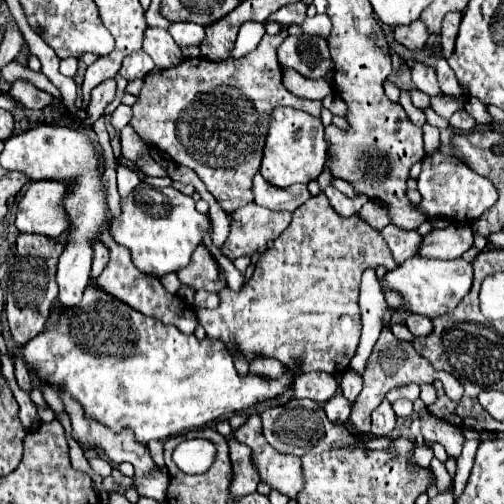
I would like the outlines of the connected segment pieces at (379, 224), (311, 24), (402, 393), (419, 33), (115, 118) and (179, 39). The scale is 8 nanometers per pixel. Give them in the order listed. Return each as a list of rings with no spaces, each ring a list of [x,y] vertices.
[[[368,200],[358,214],[364,218],[366,224],[372,224],[374,230],[382,230],[384,226],[390,224],[388,210],[380,202],[376,202],[376,200]]]
[[[316,14],[314,18],[306,18],[302,22],[302,32],[304,34],[318,34],[318,36],[328,38],[330,28],[332,28],[332,24],[330,24],[330,20],[328,20],[326,14]]]
[[[406,384],[406,386],[398,386],[398,388],[392,388],[388,394],[386,394],[386,400],[388,402],[394,402],[398,398],[408,398],[408,400],[416,400],[420,396],[420,386],[418,384]]]
[[[416,20],[408,26],[394,28],[394,38],[410,50],[420,50],[420,48],[424,48],[424,44],[428,40],[428,28],[424,26],[422,20]]]
[[[120,104],[112,114],[110,114],[110,124],[116,132],[120,132],[128,122],[132,120],[132,108],[130,106],[124,106]]]
[[[172,22],[168,26],[168,32],[174,38],[174,42],[182,48],[198,46],[204,42],[204,28],[194,22]]]

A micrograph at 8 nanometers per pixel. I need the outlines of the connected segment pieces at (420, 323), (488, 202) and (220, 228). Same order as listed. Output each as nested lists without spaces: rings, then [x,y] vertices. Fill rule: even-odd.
[[[410,314],[406,318],[406,326],[414,336],[428,336],[432,332],[432,320],[420,318],[420,314]]]
[[[436,152],[432,158],[422,160],[422,174],[418,178],[418,190],[422,194],[420,208],[432,218],[436,214],[446,216],[450,222],[476,222],[496,200],[498,192],[488,178],[478,176],[466,164],[452,156]]]
[[[218,202],[208,204],[210,206],[210,218],[214,224],[214,242],[220,246],[224,242],[224,238],[228,236],[228,226],[230,226],[230,218],[228,214],[218,206]]]

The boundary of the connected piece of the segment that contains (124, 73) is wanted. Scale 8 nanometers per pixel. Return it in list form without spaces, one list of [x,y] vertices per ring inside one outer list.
[[[138,50],[138,52],[132,52],[124,60],[124,64],[120,68],[120,76],[126,80],[136,80],[136,78],[144,78],[152,68],[154,68],[152,58],[148,58],[148,54],[144,50]]]

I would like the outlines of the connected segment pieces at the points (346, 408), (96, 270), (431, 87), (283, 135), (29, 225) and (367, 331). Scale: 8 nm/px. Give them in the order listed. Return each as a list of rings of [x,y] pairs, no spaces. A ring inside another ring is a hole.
[[[336,394],[334,398],[330,398],[324,404],[324,412],[328,414],[330,422],[348,422],[348,416],[352,412],[352,404],[342,394]]]
[[[94,242],[94,260],[92,260],[90,278],[96,278],[96,276],[102,274],[102,270],[104,270],[106,264],[108,264],[108,258],[110,258],[108,248],[106,248],[104,244],[100,244],[100,242]]]
[[[416,62],[412,68],[412,82],[416,84],[418,90],[430,94],[430,96],[438,96],[442,94],[440,92],[440,86],[438,86],[438,80],[436,80],[436,72],[434,68],[422,64],[422,62]]]
[[[280,106],[272,110],[260,174],[262,178],[266,178],[266,182],[272,182],[280,188],[288,188],[296,182],[308,184],[322,174],[326,164],[326,150],[328,142],[324,138],[324,124],[320,122],[320,118],[312,118],[310,114],[296,108]]]
[[[32,182],[18,204],[16,228],[48,238],[64,234],[68,230],[68,216],[62,200],[70,184],[72,182]]]
[[[366,270],[362,276],[362,286],[360,286],[360,310],[362,310],[362,338],[356,356],[350,362],[352,372],[362,376],[366,368],[366,360],[372,352],[372,346],[376,344],[380,330],[382,330],[382,312],[386,310],[386,300],[382,294],[382,286],[374,274],[374,270]]]

